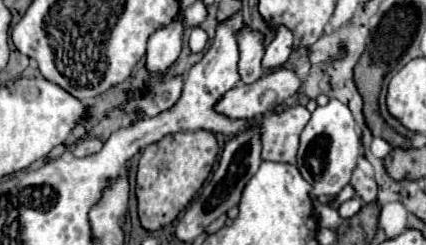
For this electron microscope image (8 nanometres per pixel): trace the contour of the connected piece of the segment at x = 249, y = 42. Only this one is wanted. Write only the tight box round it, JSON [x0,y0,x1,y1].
[238,27,262,83]

